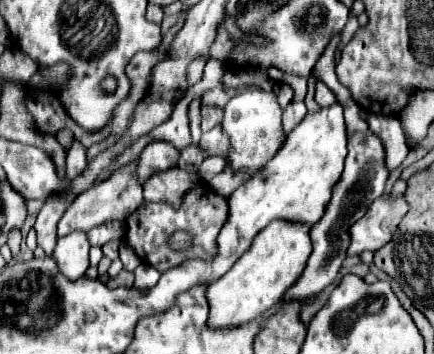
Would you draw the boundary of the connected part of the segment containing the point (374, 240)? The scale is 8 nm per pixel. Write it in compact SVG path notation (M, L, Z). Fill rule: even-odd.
M388 197L376 199L370 211L366 211L366 215L350 227L348 255L360 255L366 249L378 251L382 245L386 245L406 211L408 205L404 197L398 197L396 201L390 201Z

